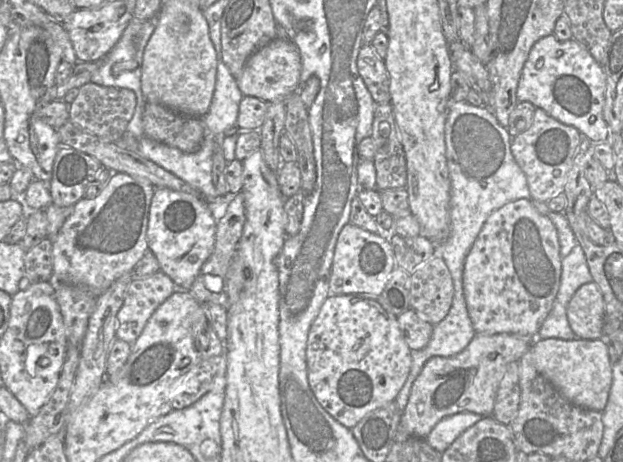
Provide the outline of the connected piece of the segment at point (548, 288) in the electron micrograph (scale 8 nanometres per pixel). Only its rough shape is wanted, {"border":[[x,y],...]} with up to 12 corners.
{"border":[[532,201],[487,218],[464,261],[475,332],[536,336],[559,289]]}

